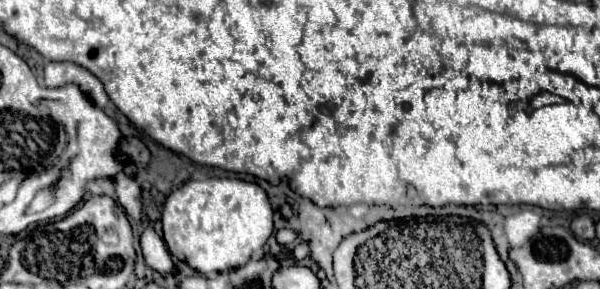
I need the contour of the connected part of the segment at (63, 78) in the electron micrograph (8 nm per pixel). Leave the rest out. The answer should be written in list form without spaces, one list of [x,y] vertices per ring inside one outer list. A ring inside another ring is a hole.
[[[48,61],[44,67],[44,77],[46,77],[46,87],[62,87],[68,83],[78,85],[82,93],[86,93],[86,97],[90,97],[90,101],[94,101],[94,105],[98,105],[100,109],[104,109],[110,101],[98,77],[94,77],[90,71],[86,71],[76,63]]]

